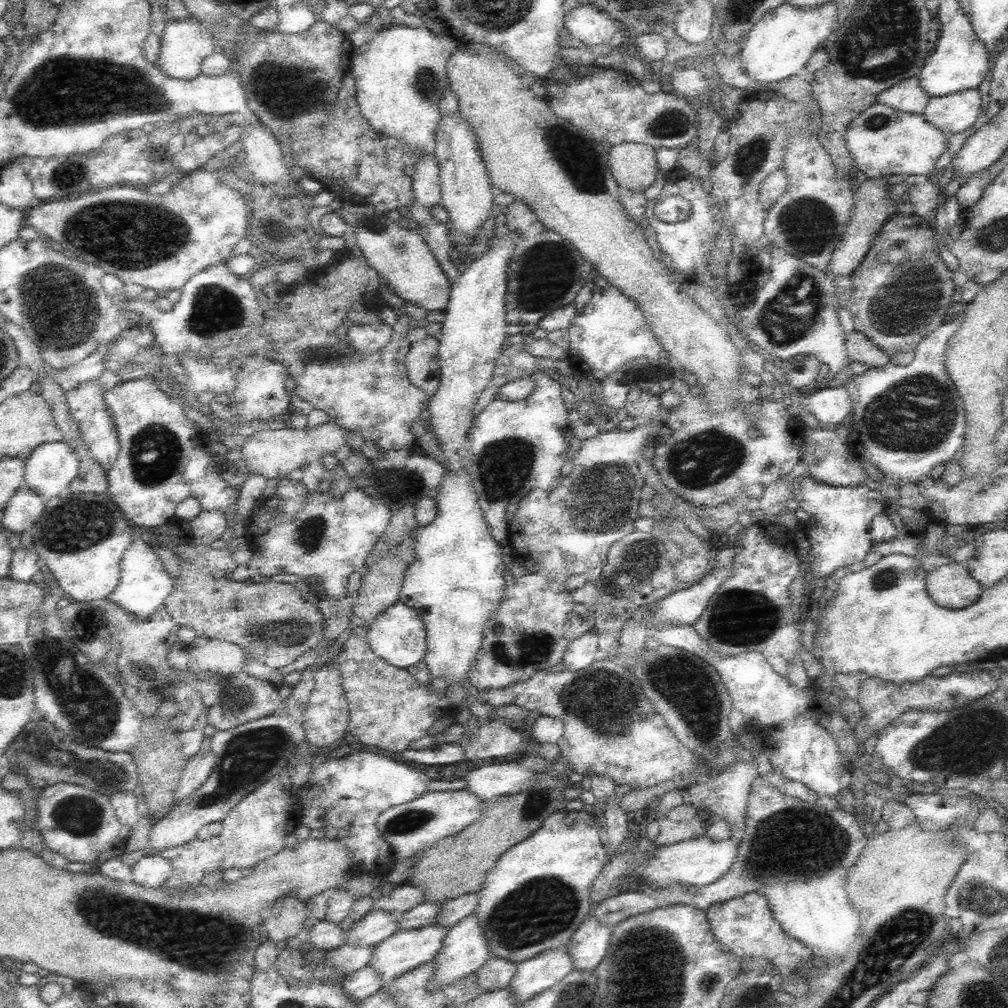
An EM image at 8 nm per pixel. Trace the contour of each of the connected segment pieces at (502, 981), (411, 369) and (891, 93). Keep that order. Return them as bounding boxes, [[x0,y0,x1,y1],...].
[[477,957,517,991],[404,335,441,396],[878,77,930,115]]

